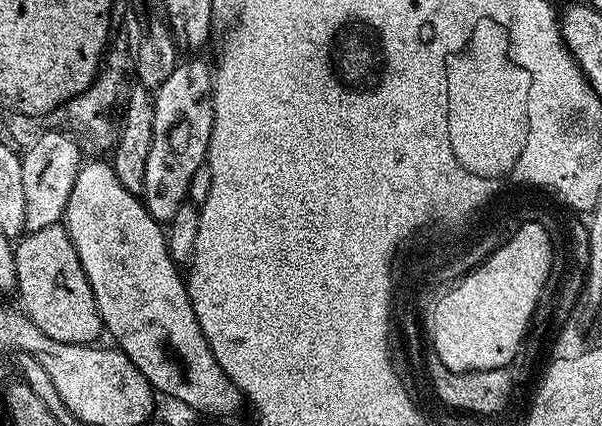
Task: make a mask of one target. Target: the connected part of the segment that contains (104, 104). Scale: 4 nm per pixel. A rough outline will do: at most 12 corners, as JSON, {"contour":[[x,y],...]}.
{"contour":[[116,36],[110,66],[86,94],[59,104],[49,125],[89,156],[118,139],[112,112],[133,77],[129,38]]}

